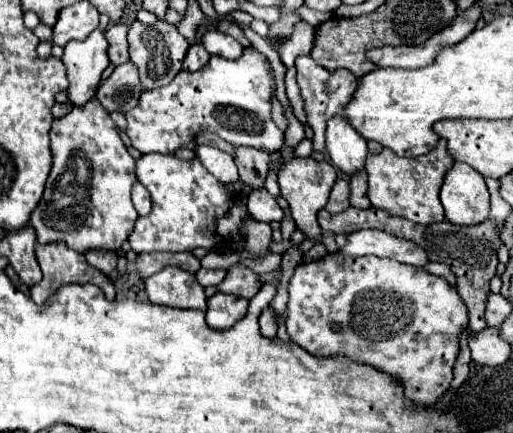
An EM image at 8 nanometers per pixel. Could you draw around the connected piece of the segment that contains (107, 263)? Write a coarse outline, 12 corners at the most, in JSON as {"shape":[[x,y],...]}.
{"shape":[[89,250],[85,258],[103,274],[111,274],[117,266],[115,252]]}

